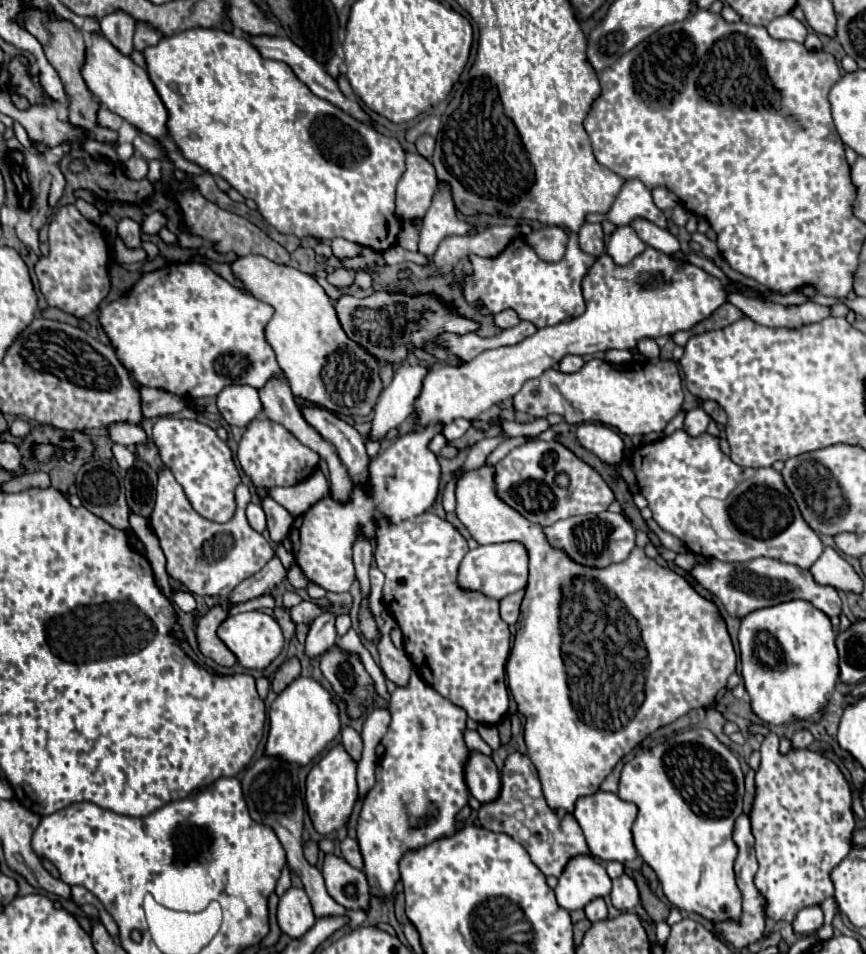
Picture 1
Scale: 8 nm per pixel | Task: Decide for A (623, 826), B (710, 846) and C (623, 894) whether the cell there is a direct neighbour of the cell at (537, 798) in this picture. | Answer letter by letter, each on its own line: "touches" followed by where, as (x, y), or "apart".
A: touches (582, 833)
B: apart
C: apart

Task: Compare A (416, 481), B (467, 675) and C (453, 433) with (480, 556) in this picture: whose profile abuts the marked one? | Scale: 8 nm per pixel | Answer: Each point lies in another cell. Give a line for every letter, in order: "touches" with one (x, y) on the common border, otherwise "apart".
A: apart
B: touches (468, 588)
C: apart

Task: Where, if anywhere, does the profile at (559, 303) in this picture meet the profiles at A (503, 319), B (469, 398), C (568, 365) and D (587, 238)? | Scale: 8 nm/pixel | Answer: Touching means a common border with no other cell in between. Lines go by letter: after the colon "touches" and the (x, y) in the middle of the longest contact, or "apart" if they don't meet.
A: touches (509, 308)
B: touches (583, 298)
C: apart
D: touches (581, 247)

